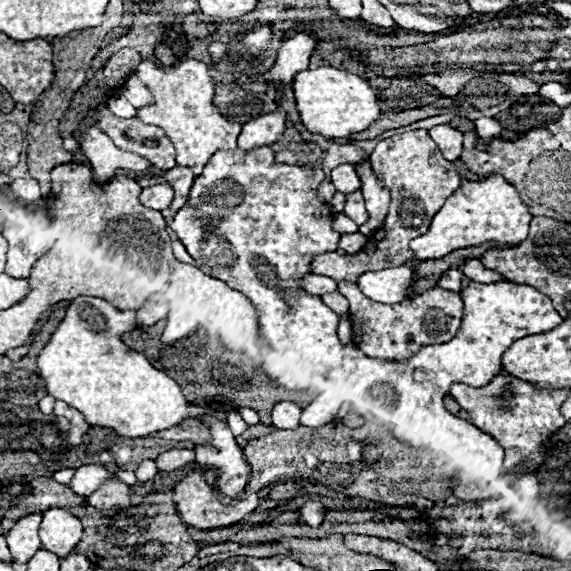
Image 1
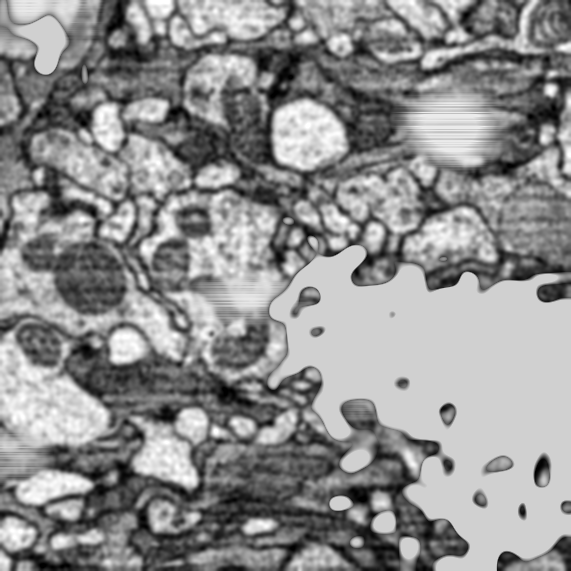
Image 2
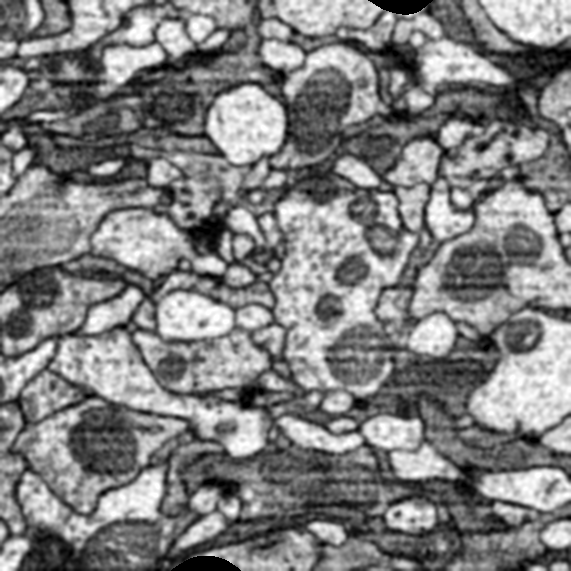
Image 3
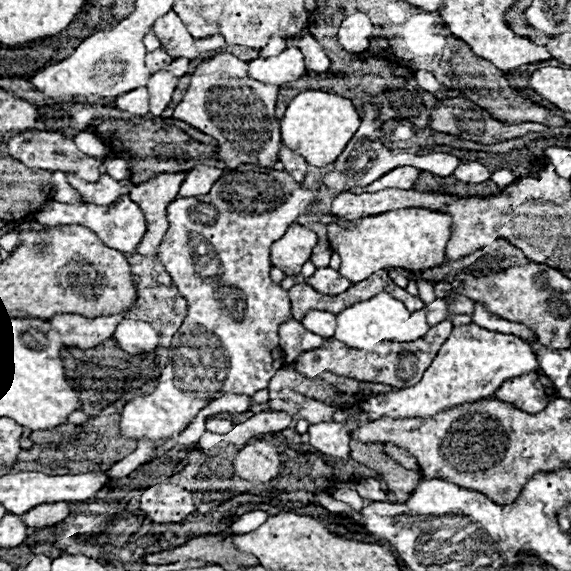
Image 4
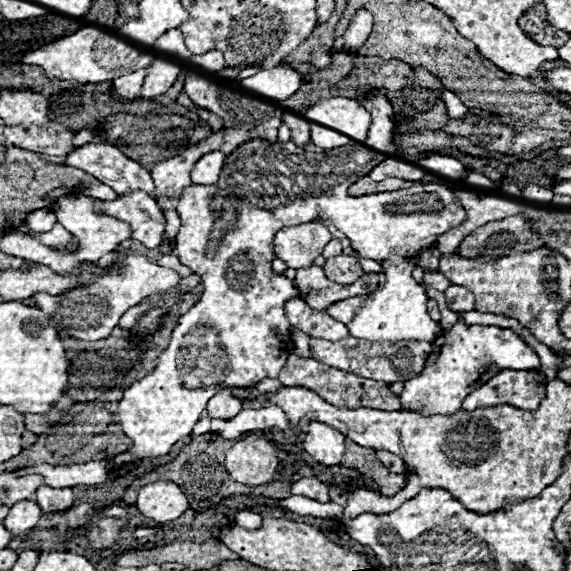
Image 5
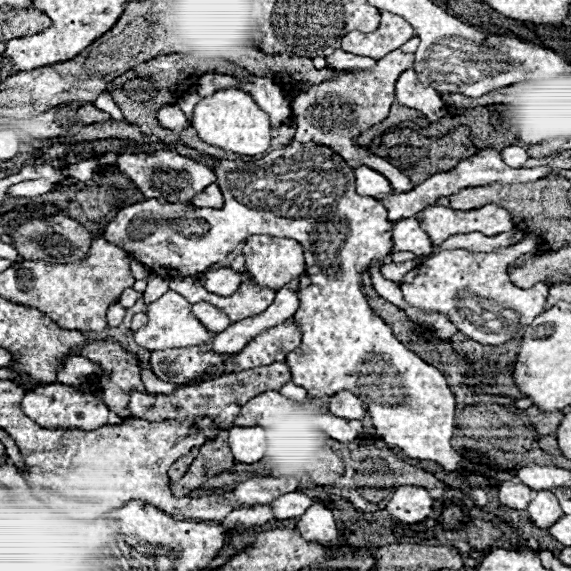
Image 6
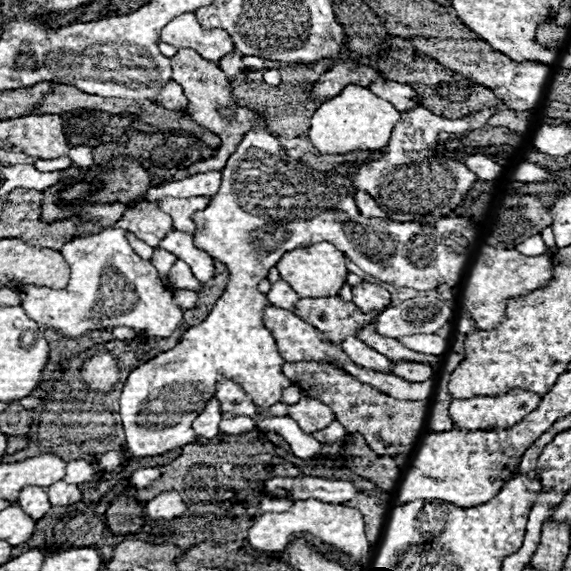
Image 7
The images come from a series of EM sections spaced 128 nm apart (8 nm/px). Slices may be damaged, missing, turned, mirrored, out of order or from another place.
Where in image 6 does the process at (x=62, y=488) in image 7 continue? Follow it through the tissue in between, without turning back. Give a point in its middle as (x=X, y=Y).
(x=516, y=496)

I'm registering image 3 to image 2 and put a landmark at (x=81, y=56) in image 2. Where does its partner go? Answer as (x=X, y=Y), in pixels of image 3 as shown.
(x=480, y=49)

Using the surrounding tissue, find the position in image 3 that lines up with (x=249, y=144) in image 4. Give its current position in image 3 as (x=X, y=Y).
(x=314, y=139)

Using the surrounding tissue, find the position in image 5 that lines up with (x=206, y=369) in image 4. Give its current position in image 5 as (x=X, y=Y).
(x=215, y=356)

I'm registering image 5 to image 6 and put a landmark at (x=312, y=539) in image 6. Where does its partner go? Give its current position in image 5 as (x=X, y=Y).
(x=259, y=535)

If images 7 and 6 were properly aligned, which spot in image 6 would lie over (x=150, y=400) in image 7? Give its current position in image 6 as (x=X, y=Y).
(x=427, y=397)

